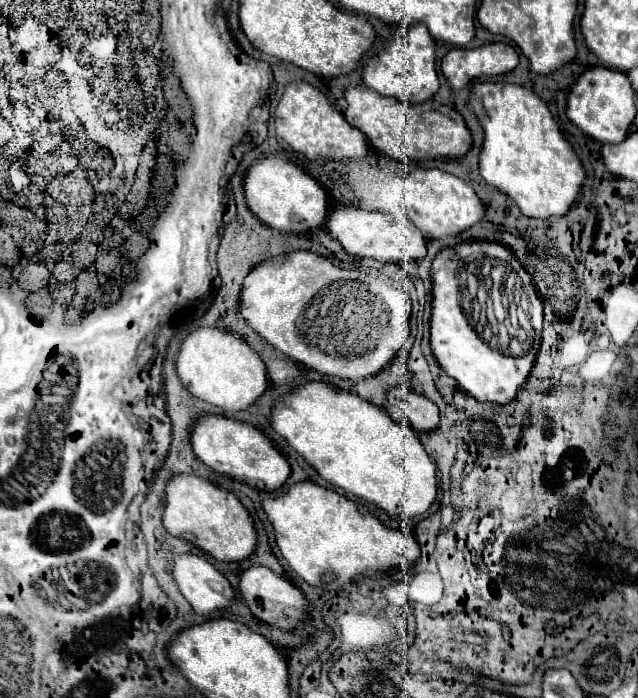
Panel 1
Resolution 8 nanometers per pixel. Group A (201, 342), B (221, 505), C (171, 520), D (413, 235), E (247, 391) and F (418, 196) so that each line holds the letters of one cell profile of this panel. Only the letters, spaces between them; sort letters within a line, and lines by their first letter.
A E
B C
D
F

